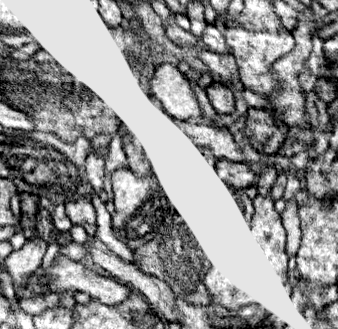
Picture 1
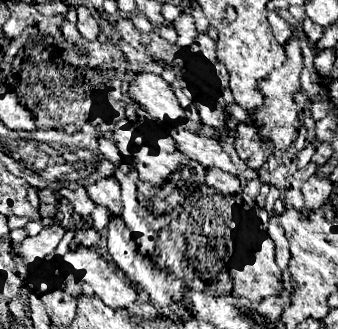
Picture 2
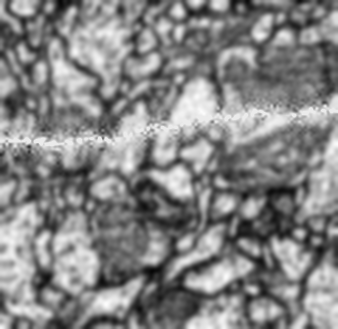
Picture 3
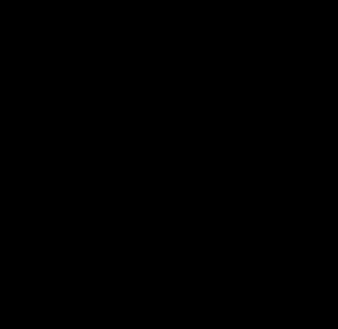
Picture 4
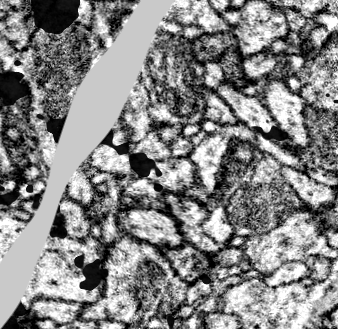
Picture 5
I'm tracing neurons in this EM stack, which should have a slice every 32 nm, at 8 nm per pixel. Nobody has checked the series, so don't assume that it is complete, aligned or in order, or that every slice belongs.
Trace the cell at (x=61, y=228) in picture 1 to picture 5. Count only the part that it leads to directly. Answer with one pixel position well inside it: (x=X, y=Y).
(x=214, y=75)

